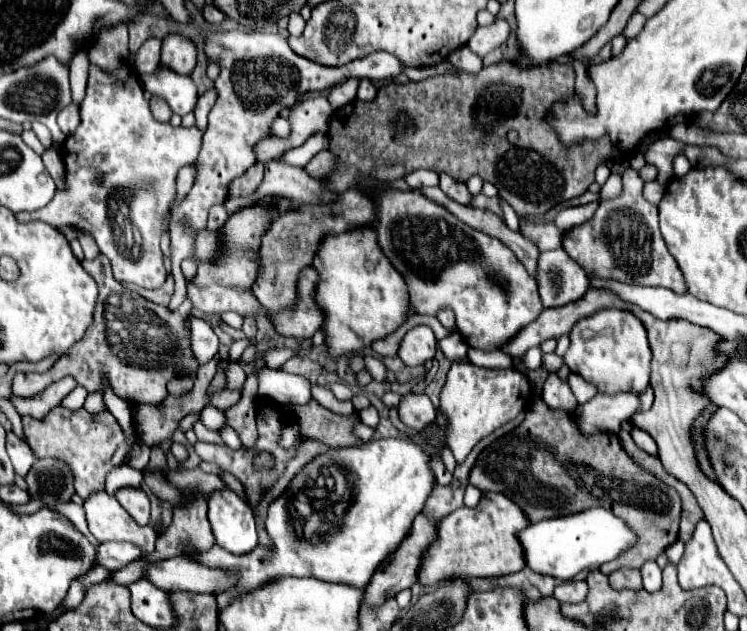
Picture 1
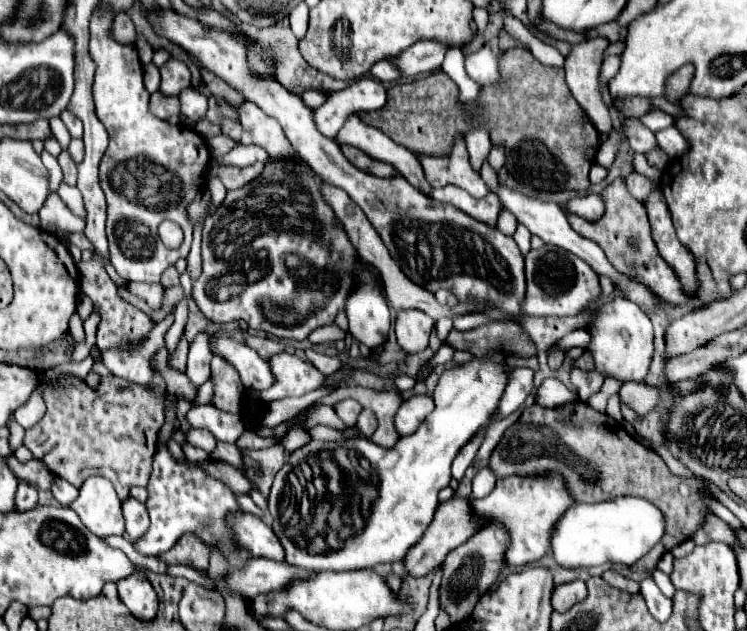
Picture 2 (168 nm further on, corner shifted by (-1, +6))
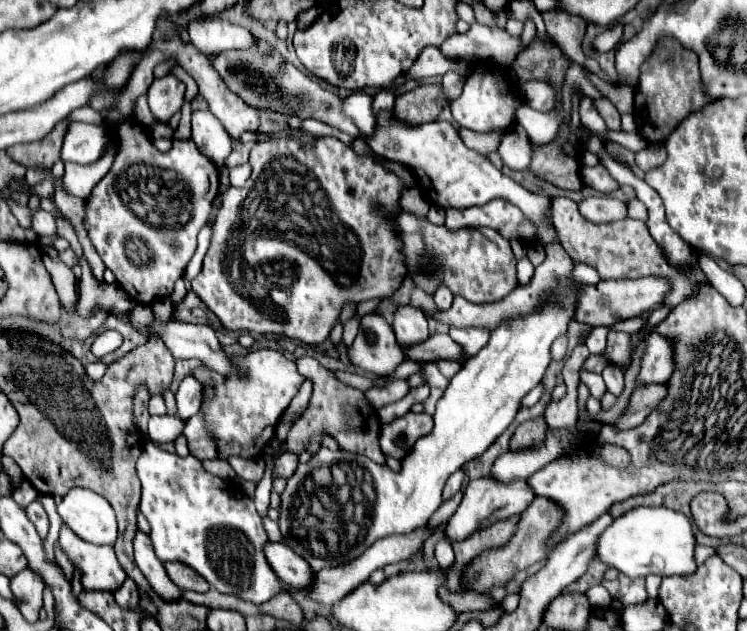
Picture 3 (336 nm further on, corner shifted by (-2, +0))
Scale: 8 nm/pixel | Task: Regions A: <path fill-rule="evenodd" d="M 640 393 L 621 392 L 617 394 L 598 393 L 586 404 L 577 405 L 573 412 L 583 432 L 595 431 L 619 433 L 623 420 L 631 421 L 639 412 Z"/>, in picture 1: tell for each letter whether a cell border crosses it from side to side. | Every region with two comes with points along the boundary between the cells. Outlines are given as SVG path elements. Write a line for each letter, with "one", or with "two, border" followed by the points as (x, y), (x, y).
A: one

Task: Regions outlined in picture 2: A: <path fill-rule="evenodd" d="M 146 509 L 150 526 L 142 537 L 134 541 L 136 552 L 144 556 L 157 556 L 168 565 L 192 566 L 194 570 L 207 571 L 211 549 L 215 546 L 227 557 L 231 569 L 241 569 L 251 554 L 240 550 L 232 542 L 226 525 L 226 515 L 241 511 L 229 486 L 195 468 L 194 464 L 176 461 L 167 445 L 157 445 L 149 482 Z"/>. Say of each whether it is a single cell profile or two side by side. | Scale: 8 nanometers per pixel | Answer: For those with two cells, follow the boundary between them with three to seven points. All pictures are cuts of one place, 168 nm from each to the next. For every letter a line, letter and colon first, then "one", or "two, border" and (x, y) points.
A: two, border (211, 548), (195, 533), (185, 532), (168, 550), (163, 551), (157, 556)

